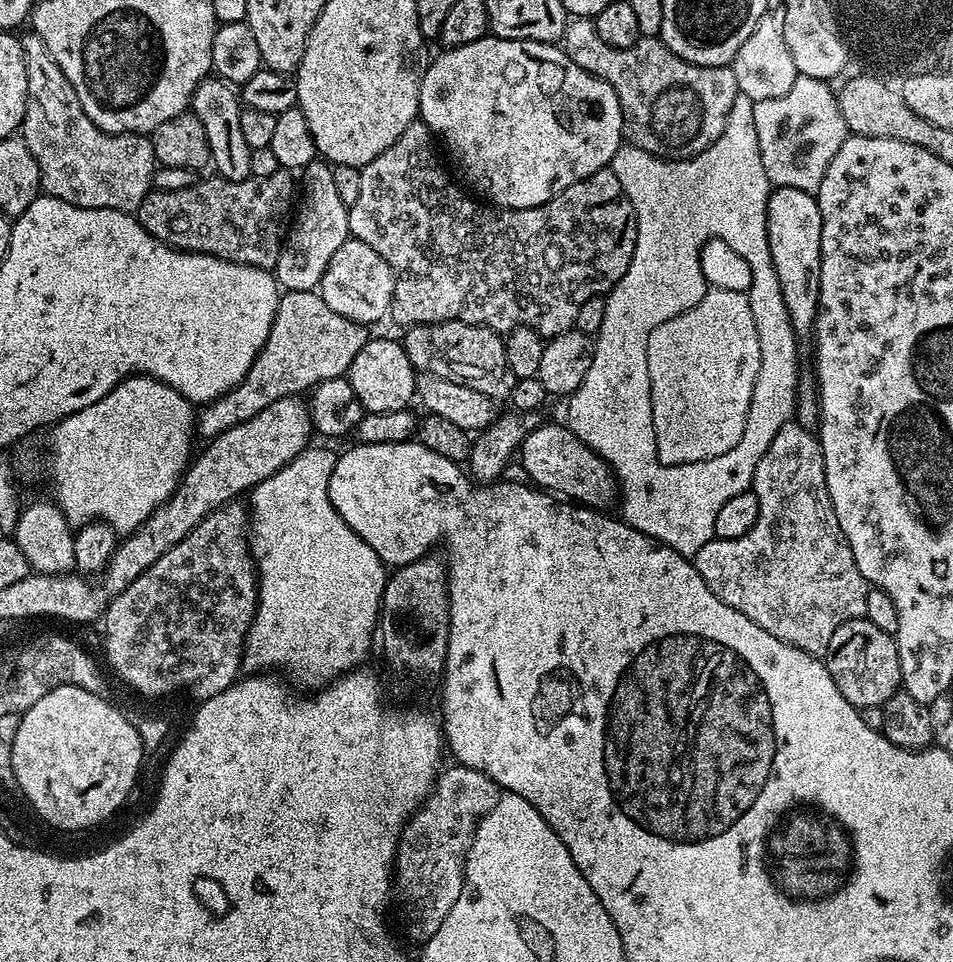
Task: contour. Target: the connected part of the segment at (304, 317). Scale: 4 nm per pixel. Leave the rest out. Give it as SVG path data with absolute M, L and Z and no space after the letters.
M319 291L284 292L270 326L270 334L258 358L254 358L246 378L242 378L240 385L231 388L224 396L199 409L194 420L195 431L199 435L201 432L205 441L210 441L230 430L230 426L238 426L254 418L254 414L266 410L266 406L278 402L278 398L300 396L317 384L345 375L354 358L358 358L358 350L366 346L369 338L370 332L365 325L342 318L342 314L334 314Z

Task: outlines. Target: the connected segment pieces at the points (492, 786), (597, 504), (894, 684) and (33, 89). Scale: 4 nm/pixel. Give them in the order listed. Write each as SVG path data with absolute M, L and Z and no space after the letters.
M453 763L451 767L445 767L437 775L432 791L405 824L402 839L396 849L394 888L400 891L404 899L404 920L408 923L404 932L417 942L428 940L438 930L438 926L446 922L446 914L450 914L454 902L458 902L458 894L462 894L464 885L464 859L472 845L472 835L476 833L481 818L496 805L496 799L502 795L501 789L486 774L467 768L465 764Z
M545 422L520 443L518 464L520 460L525 474L529 476L525 477L535 487L557 497L597 510L607 509L607 504L611 500L613 503L618 496L618 481L612 469L598 453L582 442L582 438L575 436L571 428L560 424Z
M866 618L851 620L834 630L826 663L830 678L834 678L834 686L842 690L842 698L846 698L846 702L855 708L883 706L894 693L901 691L900 659L895 635L878 630L878 626Z
M31 30L25 32L25 36L19 37L20 44L24 47L28 79L22 139L26 142L30 154L34 154L34 162L38 162L41 189L49 196L62 198L62 202L70 202L83 208L105 208L131 213L135 213L136 208L143 209L149 192L153 191L158 167L151 139L135 132L124 132L121 136L116 136L94 126L86 110L82 110L82 102L78 102L74 86L70 86L66 74L62 74L58 62L50 58L50 50L46 50L42 38L38 38L38 34Z

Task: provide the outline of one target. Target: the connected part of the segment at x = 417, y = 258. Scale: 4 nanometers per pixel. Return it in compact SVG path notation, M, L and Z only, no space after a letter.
M419 118L413 120L410 126L406 126L406 130L402 130L402 134L398 138L398 142L394 142L394 146L390 146L385 152L378 154L378 158L374 158L374 162L370 162L365 168L360 169L362 186L358 189L358 198L348 209L349 233L355 239L366 242L366 246L378 250L378 254L382 254L382 258L386 258L386 262L394 274L391 319L396 319L398 323L404 324L403 326L457 320L467 324L482 324L485 328L490 328L493 332L501 334L513 332L515 328L532 328L538 335L545 338L573 331L578 318L578 309L589 298L607 297L608 293L612 291L612 287L622 278L622 274L626 274L626 270L630 266L630 258L634 254L636 211L630 198L622 190L622 182L618 182L618 174L614 174L611 167L598 170L594 174L590 174L588 180L574 182L574 186L562 190L562 194L550 198L550 202L546 202L542 206L498 208L473 198L459 183L456 185L448 177L448 172L444 169L444 164L440 161L436 148L438 149L438 144L434 139L434 133L425 126L423 120Z

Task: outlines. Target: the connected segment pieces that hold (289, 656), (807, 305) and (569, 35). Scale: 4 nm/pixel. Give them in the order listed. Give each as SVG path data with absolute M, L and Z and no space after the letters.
M309 446L304 449L304 451L298 453L294 459L292 459L289 464L282 466L282 470L278 470L274 474L270 474L270 478L266 478L262 483L257 484L255 488L251 489L250 497L252 496L252 504L250 503L250 547L252 549L252 558L256 561L256 574L258 577L258 587L256 590L256 613L252 619L251 624L248 625L248 637L244 639L244 658L242 661L243 667L247 669L249 673L252 674L264 674L269 670L276 670L272 668L281 668L286 675L292 680L297 680L302 687L308 688L307 690L319 690L332 683L333 680L344 675L345 672L351 672L353 670L359 669L360 664L368 656L368 647L373 647L374 644L374 629L377 627L378 621L380 619L380 599L384 593L384 587L388 581L390 575L389 569L384 563L378 558L378 554L374 554L374 550L370 545L368 545L365 540L362 539L358 534L354 534L354 530L350 530L350 526L346 526L346 522L338 514L338 510L334 510L334 506L330 502L330 494L328 493L328 479L330 474L334 470L336 465L337 453L335 451L331 452L328 448L315 448L315 446Z
M773 187L768 195L766 210L766 234L770 242L770 256L774 262L774 271L782 282L782 296L786 298L786 310L790 310L790 322L797 337L811 337L816 326L818 310L818 290L820 289L820 247L822 246L822 214L818 210L815 195L806 190Z
M592 18L569 19L562 47L575 64L582 66L582 70L614 86L614 94L618 94L618 102L622 106L627 143L663 160L689 160L691 156L702 154L702 150L714 143L718 134L722 134L730 106L734 106L734 98L740 92L731 67L715 68L686 62L675 56L659 38L641 38L629 48L615 48L610 46L610 42L602 42L602 34L598 34L596 21Z

